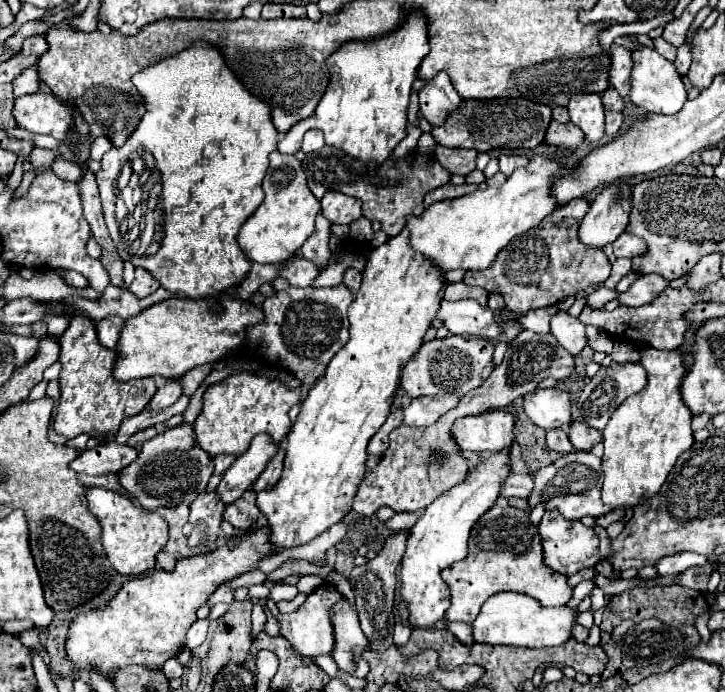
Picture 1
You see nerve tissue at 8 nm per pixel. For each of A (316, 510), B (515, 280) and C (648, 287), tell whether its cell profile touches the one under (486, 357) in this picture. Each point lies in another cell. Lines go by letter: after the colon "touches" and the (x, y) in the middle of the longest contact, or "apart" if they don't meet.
A: touches (407, 362)
B: apart
C: apart

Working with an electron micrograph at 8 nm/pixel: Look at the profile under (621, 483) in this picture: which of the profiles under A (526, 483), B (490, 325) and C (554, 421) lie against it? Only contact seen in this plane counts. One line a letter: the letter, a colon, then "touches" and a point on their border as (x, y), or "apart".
A: apart
B: apart
C: apart

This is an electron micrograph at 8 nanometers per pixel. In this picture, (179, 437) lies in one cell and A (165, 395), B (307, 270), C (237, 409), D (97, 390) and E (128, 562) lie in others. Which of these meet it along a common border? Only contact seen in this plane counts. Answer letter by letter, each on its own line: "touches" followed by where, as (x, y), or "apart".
A: apart
B: apart
C: touches (198, 443)
D: apart
E: touches (137, 503)

